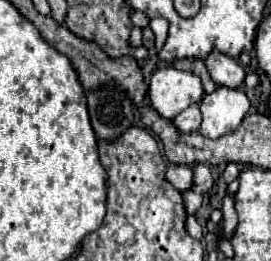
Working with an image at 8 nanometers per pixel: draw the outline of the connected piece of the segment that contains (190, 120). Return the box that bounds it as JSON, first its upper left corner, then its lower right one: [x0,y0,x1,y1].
[173,105,201,133]

